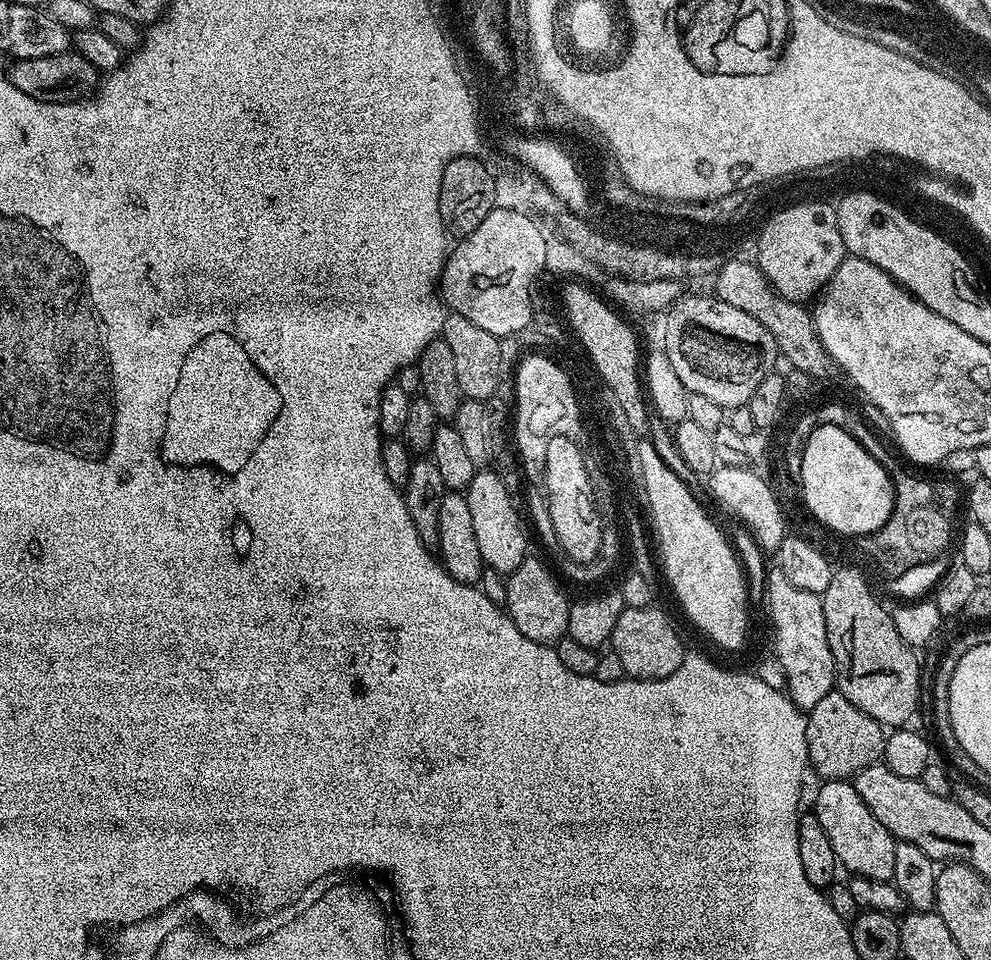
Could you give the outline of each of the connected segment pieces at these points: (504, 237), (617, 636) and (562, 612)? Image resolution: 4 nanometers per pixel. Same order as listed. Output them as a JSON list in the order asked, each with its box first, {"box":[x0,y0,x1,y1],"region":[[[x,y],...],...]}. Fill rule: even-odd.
[{"box":[438,208,550,337],"region":[[[493,208],[482,226],[463,237],[445,259],[438,281],[445,305],[496,337],[520,328],[528,318],[528,282],[540,261],[550,256],[547,238],[535,219],[514,209]]]},{"box":[610,606,686,680],"region":[[[657,606],[647,608],[625,608],[614,625],[610,650],[618,654],[625,677],[634,680],[657,680],[666,678],[682,666],[686,649],[672,625],[672,620]]]},{"box":[506,554,570,646],"region":[[[535,554],[529,555],[506,581],[508,617],[512,619],[514,626],[518,626],[518,630],[522,630],[522,634],[526,634],[526,638],[530,638],[530,642],[552,646],[556,641],[567,637],[570,600],[564,597],[564,592],[560,589],[561,581],[544,560],[540,561]]]}]

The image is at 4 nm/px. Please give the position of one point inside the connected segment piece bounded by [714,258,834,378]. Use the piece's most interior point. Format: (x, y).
(741, 282)

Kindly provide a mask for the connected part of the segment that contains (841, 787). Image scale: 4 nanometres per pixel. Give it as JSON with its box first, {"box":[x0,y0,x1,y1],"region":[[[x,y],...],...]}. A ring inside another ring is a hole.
{"box":[815,779,898,881],"region":[[[851,779],[825,780],[816,792],[815,816],[822,824],[830,845],[833,846],[837,865],[852,876],[891,881],[894,874],[894,850],[898,843],[895,836],[870,814],[866,802],[858,794]]]}

